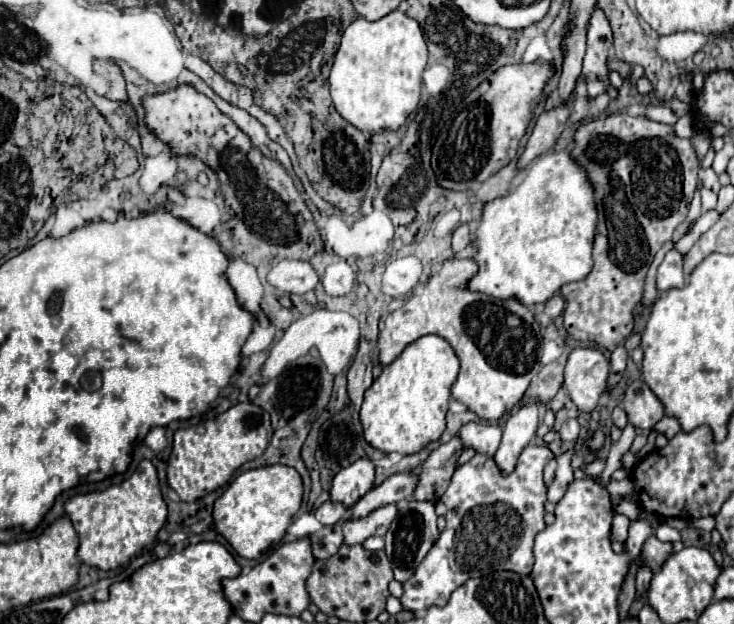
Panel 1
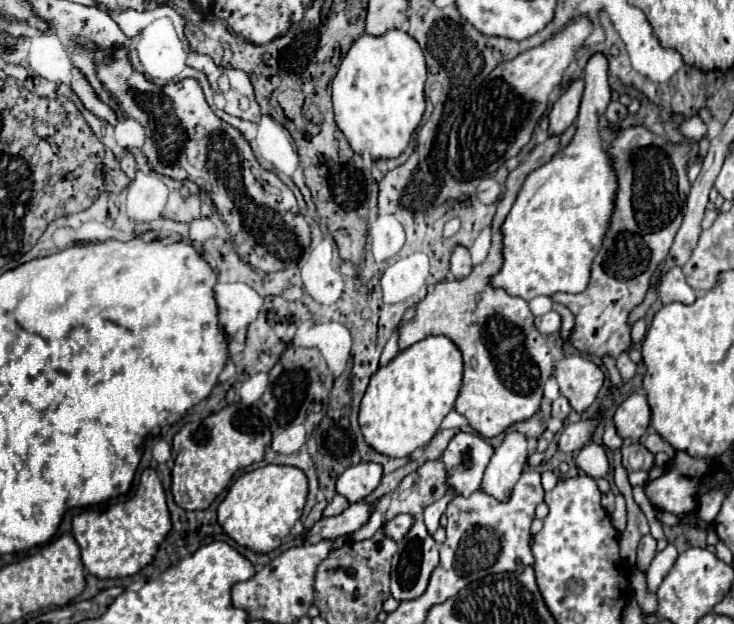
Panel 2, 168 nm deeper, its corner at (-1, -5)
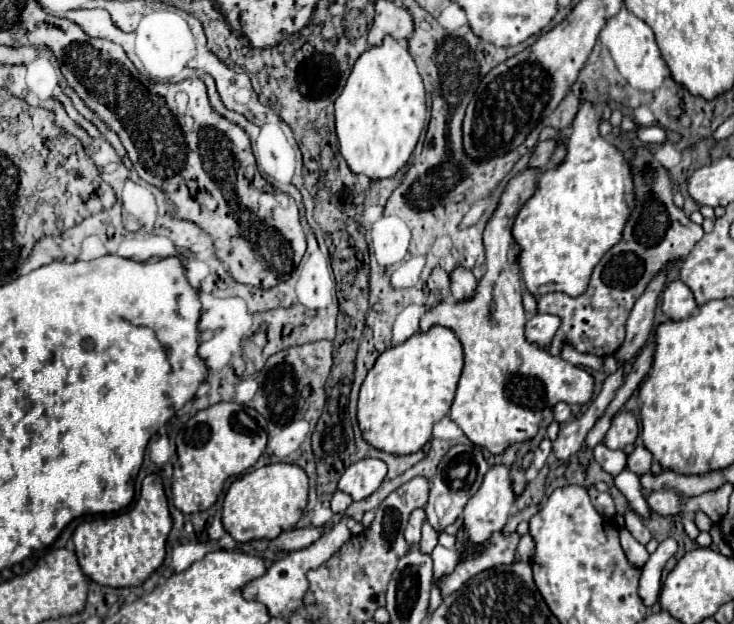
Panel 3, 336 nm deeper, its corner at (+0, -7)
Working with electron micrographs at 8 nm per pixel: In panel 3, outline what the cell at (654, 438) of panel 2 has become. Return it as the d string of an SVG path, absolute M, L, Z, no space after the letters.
M636 444L634 452L628 456L626 468L630 472L634 472L636 476L642 476L642 474L650 472L650 464L652 464L652 454L642 444Z

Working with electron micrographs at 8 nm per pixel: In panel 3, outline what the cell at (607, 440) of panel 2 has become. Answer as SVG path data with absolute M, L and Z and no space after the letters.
M604 444L594 448L594 460L612 476L620 474L626 468L626 454L622 450L610 450Z

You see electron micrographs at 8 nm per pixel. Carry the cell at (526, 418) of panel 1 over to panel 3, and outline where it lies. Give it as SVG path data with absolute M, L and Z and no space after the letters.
M492 466L486 472L480 490L468 500L468 504L464 508L464 534L466 534L466 540L472 546L480 546L494 532L502 530L512 504L514 504L514 492L512 492L512 484L510 484L510 470L504 470L504 466Z

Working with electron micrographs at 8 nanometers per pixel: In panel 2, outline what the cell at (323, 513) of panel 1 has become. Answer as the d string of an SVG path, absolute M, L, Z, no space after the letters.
M335 494L335 498L333 498L333 500L327 504L327 508L323 510L323 516L325 516L325 518L337 516L337 514L341 514L347 506L349 506L349 502L347 502L341 494Z

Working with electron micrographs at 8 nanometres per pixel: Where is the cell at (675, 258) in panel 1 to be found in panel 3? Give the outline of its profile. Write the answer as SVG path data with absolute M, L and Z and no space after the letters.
M674 280L662 294L662 312L666 318L672 320L684 320L692 316L692 312L698 308L696 300L692 298L692 290L684 286L684 282Z

